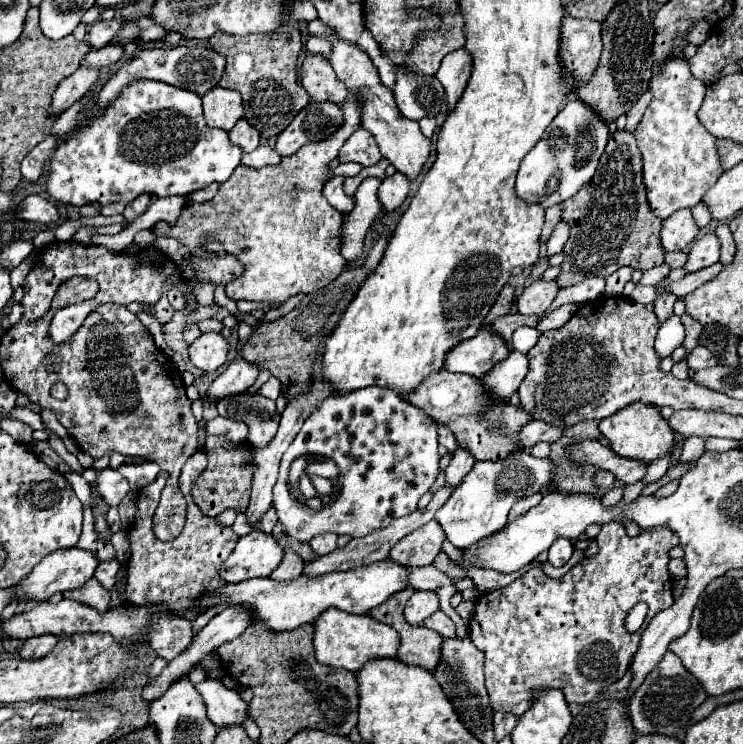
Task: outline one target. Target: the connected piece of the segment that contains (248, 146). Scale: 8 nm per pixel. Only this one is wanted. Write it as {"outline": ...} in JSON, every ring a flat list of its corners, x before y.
{"outline":[[239,119,237,123,235,123,235,127,229,131,229,137,231,137,231,141,235,143,235,145,239,145,243,151,253,151,253,149,257,149,259,147,259,143,261,143,261,135,257,135,257,129,251,125,251,123,247,123,247,119]]}

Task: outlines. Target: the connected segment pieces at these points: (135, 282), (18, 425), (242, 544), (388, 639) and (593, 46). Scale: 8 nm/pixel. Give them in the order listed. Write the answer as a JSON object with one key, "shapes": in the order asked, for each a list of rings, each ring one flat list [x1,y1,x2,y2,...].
{"shapes":[[[55,241,47,249,43,249,43,253,39,255,39,263,23,281,23,285,27,287,27,293,21,299,23,317,29,321,35,321,35,319,43,317,45,313,49,313,53,295,59,289,59,285,75,275,83,275,87,279,97,281,99,291,91,299,91,307,93,307,93,303,95,303,95,307,99,307,103,303,129,305,131,301,157,303,163,281,169,279,175,271,177,271,177,267,171,263,169,257,163,265,153,267,149,263,149,259,145,259,145,257,129,257,125,253,123,255,113,253,113,251,107,251,103,245,77,245,73,241]],[[1,419,1,431,9,433,19,443,31,443,33,441,33,429,21,421,15,419]],[[251,531,239,537,235,551,221,565,219,575,227,583,241,583,253,577,269,577,283,561,283,547,271,533]],[[325,611,313,625,313,647,319,663,343,667,357,673,369,659,397,657,397,631,389,625,373,621,369,615,353,615,347,611]],[[567,15,561,25,561,61,565,63,565,71,577,79,577,89,593,75,599,63,599,55,601,55,601,23,593,19,575,19]]]}

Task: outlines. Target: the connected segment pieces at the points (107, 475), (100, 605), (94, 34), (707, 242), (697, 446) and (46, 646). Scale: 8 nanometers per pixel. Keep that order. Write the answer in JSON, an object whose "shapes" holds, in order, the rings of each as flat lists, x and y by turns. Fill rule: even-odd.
{"shapes":[[[103,469,99,475,97,475,97,491,99,495,103,495,103,499,107,501,107,505,111,507,117,507,121,503,121,499,127,495,129,491,129,483,127,479,123,479,117,471,113,469]],[[89,579,83,587,73,589,73,591,65,591,63,597,67,599,75,599,83,605,89,605,93,609,97,609,99,613,109,611,109,603,111,603,111,595,105,587,101,587,101,583,97,583,97,579]],[[111,19,111,21,95,21,91,27,89,27,89,45,93,49,101,49,105,45,109,45,109,41,113,39,113,35,119,31,123,21,119,19]],[[707,233,701,239,697,239,687,255,687,263,685,263,685,271,687,273,695,273,703,267,709,267,713,263,719,261,719,241,715,233]],[[687,437,685,443,683,443,683,451,681,451,679,461,681,463,695,461,703,453,703,445,705,445,705,441,701,437]],[[49,633,47,635,39,635,39,637,31,637,31,639,27,639,23,643,19,655,23,659,39,659,39,657,47,655,55,647,55,643,57,643,57,637,49,635]]]}

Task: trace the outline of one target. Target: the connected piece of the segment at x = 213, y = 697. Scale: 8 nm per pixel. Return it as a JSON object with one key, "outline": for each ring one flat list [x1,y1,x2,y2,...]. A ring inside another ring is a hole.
{"outline":[[205,677,205,681,201,683,195,683,195,689,201,693,205,701,207,717,217,727,223,727,225,723,243,723,243,717,247,715,247,703,243,703,237,691,227,689,221,681,209,677]]}

